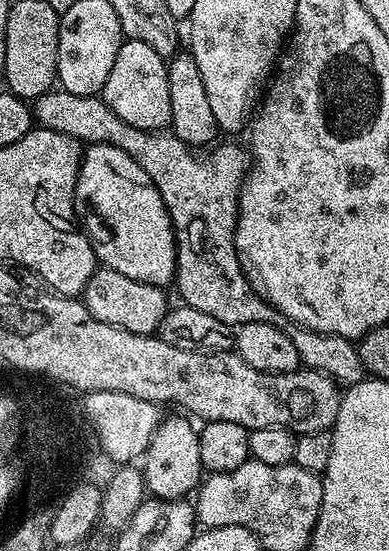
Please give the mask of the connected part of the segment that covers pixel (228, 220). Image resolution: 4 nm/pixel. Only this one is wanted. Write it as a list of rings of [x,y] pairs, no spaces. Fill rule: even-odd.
[[[55,87],[51,89],[50,92],[33,98],[32,117],[33,120],[41,126],[41,128],[60,131],[64,135],[75,137],[78,141],[83,143],[89,143],[90,145],[115,145],[116,147],[120,147],[120,151],[124,151],[128,155],[132,155],[132,159],[136,159],[136,163],[140,163],[140,167],[144,167],[144,171],[148,175],[148,179],[152,179],[152,183],[160,191],[160,195],[166,204],[166,210],[170,216],[170,221],[174,224],[174,240],[178,247],[178,262],[174,268],[174,275],[176,278],[176,286],[178,285],[178,293],[182,296],[179,297],[181,304],[191,305],[191,307],[196,311],[204,311],[204,315],[212,315],[212,319],[220,319],[220,323],[224,323],[231,327],[237,327],[244,323],[269,323],[272,327],[276,327],[280,331],[284,331],[284,335],[288,335],[288,339],[292,339],[292,344],[296,346],[296,351],[298,352],[299,362],[301,362],[305,368],[315,369],[317,373],[324,373],[327,377],[333,377],[339,386],[349,387],[367,380],[368,374],[364,367],[364,363],[360,363],[360,355],[358,354],[358,347],[355,342],[344,339],[343,337],[337,337],[331,333],[317,333],[311,329],[306,329],[303,325],[297,325],[294,321],[289,321],[283,313],[276,311],[272,306],[270,306],[270,304],[268,304],[268,302],[262,300],[257,293],[248,291],[246,276],[242,274],[242,268],[238,262],[238,252],[234,246],[234,228],[238,222],[238,195],[242,188],[242,182],[248,172],[248,153],[243,146],[241,149],[238,145],[215,144],[213,148],[209,150],[209,152],[211,151],[209,157],[209,155],[206,154],[206,151],[199,151],[197,148],[183,143],[180,138],[174,136],[173,132],[141,129],[140,127],[132,127],[132,123],[124,123],[124,119],[120,119],[120,115],[116,115],[116,111],[112,111],[112,107],[108,107],[106,102],[102,100],[101,96],[85,97],[84,95],[72,95],[67,89],[63,89],[61,87]]]

